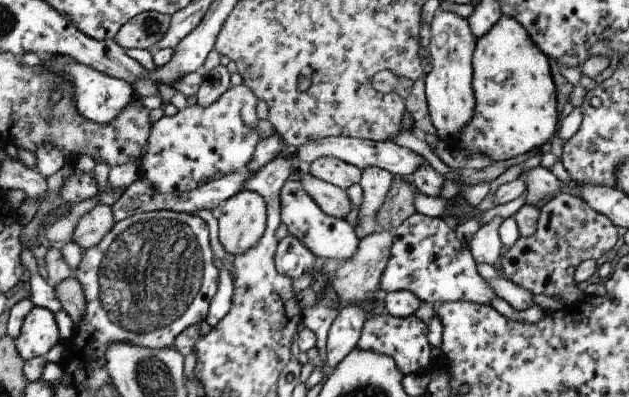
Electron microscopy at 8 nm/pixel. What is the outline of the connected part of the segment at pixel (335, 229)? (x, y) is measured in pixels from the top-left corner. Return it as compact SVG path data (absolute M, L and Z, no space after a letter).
M288 180L280 192L280 204L282 204L280 217L281 223L286 226L292 236L296 236L302 244L306 244L312 254L318 258L334 258L346 262L352 260L358 252L361 238L354 227L342 219L333 218L325 214L316 202L306 194L300 180Z

